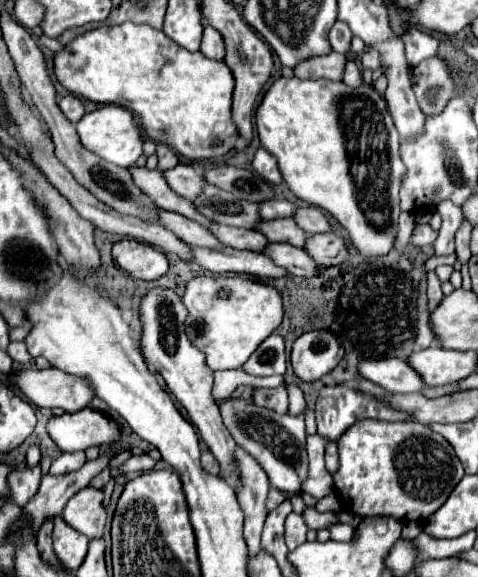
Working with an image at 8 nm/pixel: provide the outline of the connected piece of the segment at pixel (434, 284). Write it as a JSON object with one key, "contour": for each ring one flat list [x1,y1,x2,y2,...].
{"contour":[[428,272,428,290,426,290,426,296,428,296,428,314,434,312,434,308,440,304,440,300,444,298,442,290,440,290,440,280,434,272]]}

